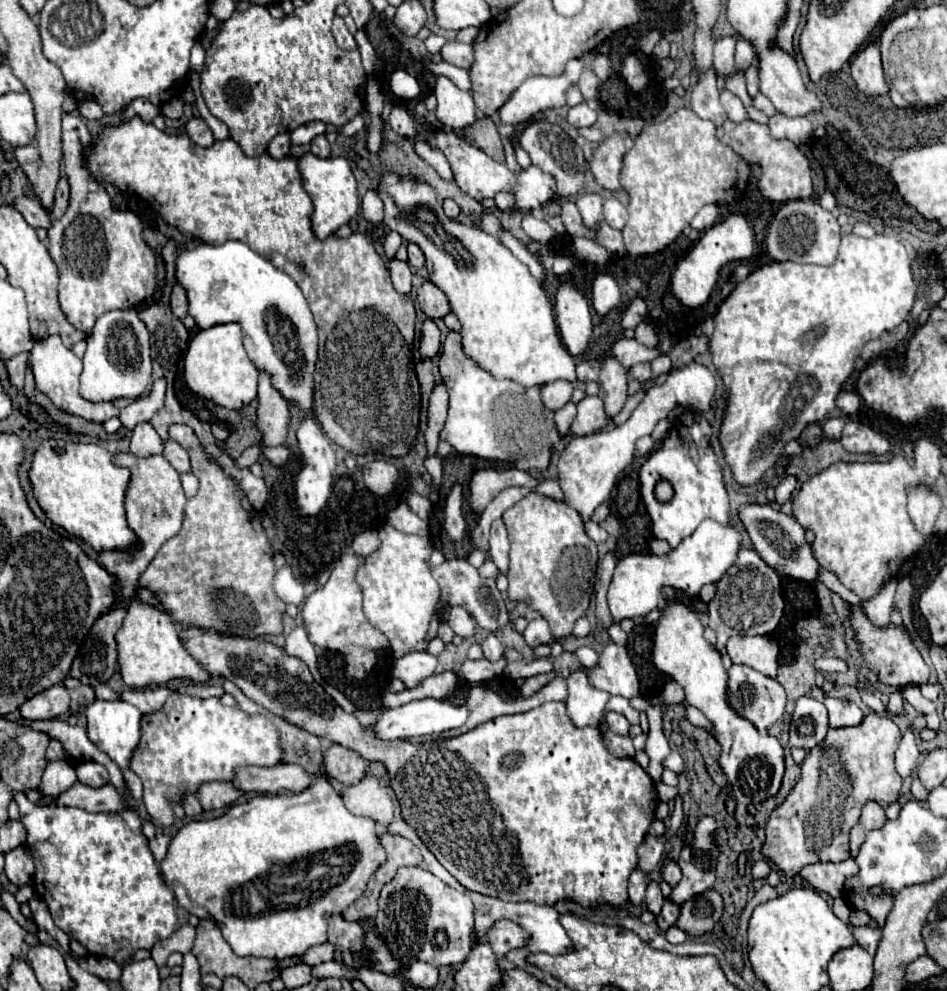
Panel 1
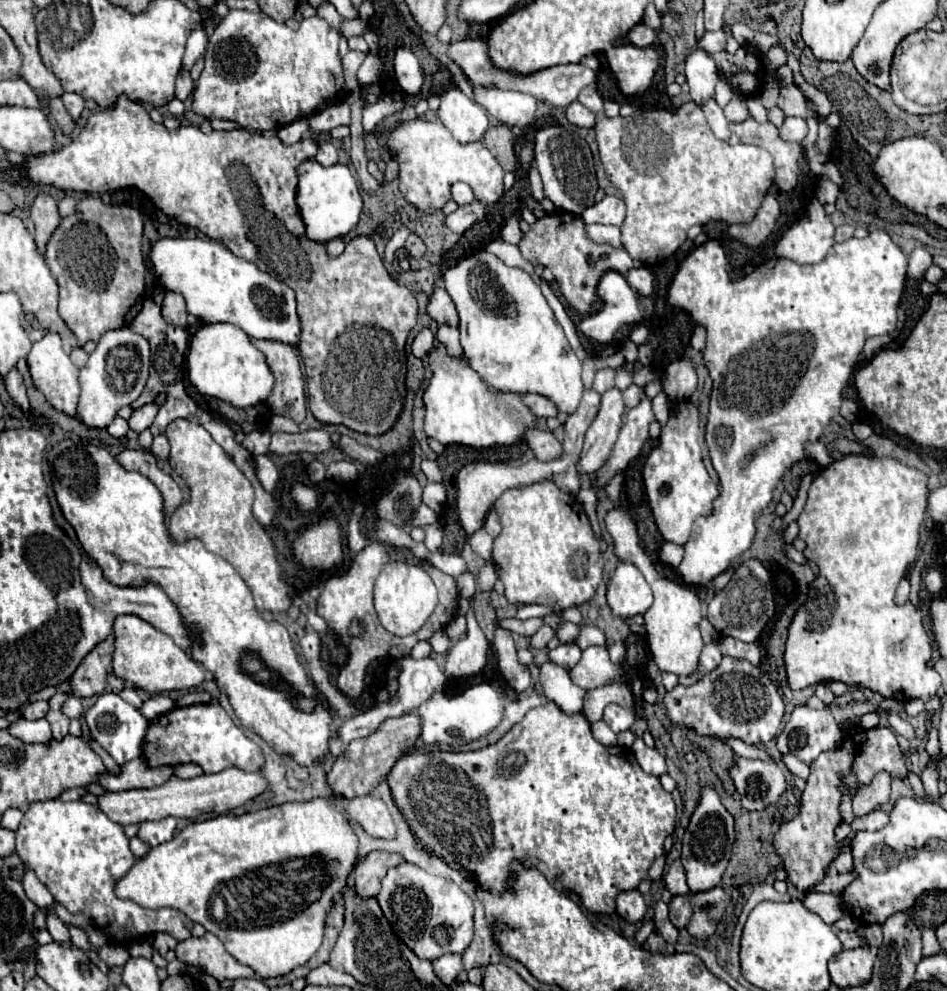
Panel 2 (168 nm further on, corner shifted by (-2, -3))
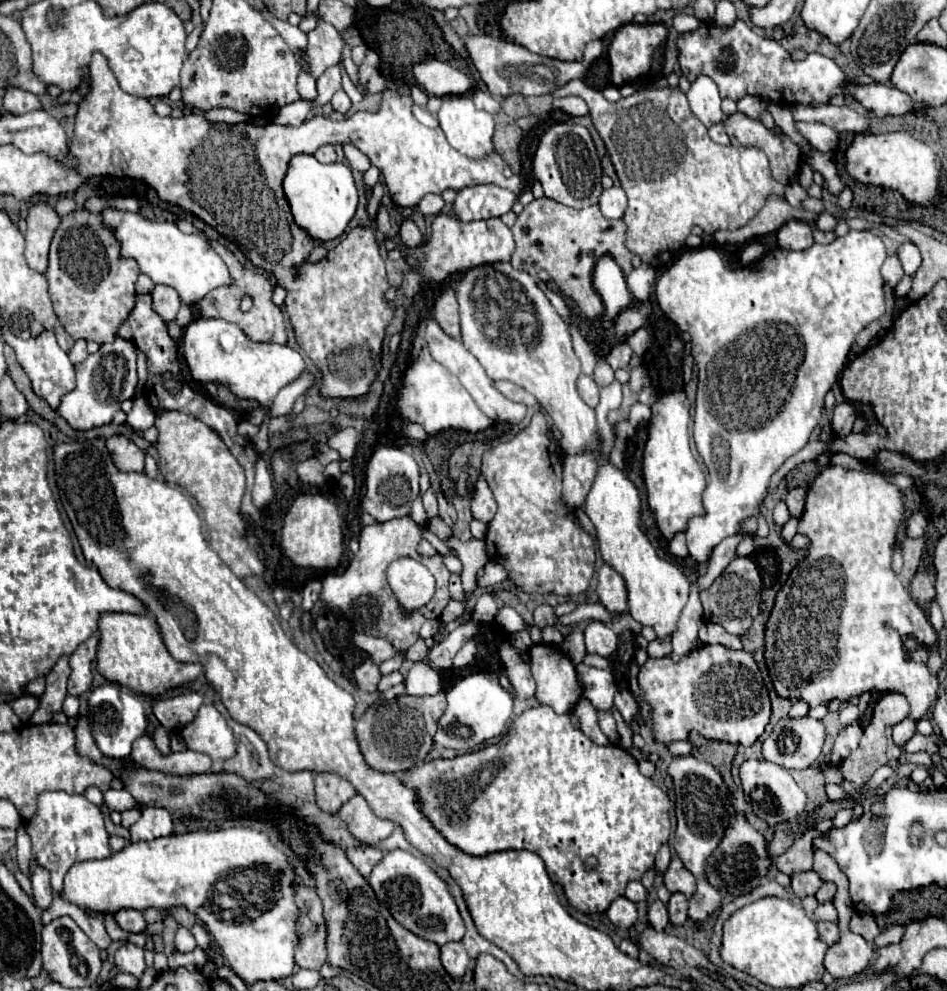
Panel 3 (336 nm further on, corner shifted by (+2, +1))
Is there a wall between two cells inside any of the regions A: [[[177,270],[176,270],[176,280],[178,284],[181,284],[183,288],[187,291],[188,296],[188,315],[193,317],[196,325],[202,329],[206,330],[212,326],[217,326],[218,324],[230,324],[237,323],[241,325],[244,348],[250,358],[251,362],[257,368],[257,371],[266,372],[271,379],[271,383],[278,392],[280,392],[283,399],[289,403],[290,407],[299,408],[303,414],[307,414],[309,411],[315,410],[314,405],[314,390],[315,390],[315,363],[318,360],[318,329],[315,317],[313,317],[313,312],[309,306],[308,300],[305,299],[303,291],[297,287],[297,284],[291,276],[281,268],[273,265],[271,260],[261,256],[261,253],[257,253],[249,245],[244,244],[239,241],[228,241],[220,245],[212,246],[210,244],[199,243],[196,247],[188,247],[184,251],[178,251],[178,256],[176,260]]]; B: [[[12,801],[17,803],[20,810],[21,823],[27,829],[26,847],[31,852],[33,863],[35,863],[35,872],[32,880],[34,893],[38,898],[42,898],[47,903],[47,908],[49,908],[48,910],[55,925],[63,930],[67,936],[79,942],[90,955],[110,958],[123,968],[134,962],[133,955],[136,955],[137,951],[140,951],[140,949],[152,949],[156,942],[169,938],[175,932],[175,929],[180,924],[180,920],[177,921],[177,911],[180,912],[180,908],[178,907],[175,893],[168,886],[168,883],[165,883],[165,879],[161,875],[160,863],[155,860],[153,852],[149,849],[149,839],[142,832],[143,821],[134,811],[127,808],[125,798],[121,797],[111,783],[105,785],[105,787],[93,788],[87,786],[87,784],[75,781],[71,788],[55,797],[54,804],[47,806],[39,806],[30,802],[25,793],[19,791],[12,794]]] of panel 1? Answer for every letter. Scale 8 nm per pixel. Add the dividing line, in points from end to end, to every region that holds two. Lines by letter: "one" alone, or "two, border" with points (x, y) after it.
A: one
B: two, border (54, 802), (56, 805), (82, 807), (89, 811), (109, 812), (126, 808)

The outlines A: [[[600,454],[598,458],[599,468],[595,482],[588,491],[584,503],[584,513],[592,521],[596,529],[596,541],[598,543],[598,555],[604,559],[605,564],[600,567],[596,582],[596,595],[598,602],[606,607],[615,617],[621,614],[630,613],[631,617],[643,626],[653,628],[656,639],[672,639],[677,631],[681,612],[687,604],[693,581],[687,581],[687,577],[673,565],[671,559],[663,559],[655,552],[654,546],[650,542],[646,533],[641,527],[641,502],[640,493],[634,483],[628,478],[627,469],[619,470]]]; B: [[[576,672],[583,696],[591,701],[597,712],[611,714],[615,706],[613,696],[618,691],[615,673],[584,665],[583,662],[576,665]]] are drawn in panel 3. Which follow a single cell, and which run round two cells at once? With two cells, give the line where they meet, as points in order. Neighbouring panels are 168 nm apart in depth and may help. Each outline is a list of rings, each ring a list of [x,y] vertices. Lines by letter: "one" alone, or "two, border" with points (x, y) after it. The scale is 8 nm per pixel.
A: two, border (605, 563), (624, 580), (628, 611)
B: one

